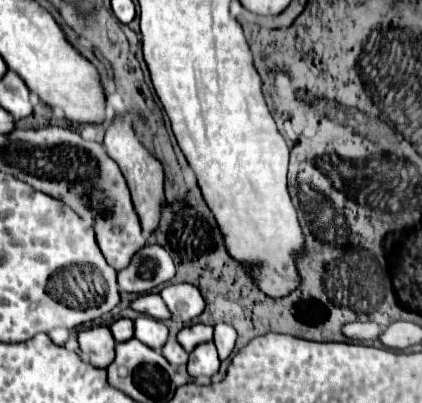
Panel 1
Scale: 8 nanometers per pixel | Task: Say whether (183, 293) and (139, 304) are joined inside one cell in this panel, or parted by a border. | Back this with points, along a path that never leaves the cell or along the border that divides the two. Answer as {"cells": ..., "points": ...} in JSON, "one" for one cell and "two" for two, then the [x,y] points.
{"cells":"two","points":[[160,293],[161,297],[163,298],[163,301],[165,301],[165,303],[167,304],[169,311],[172,313],[172,318]]}

